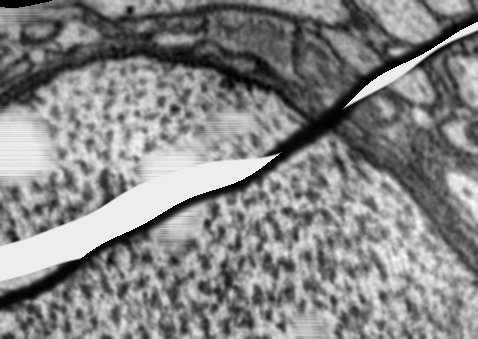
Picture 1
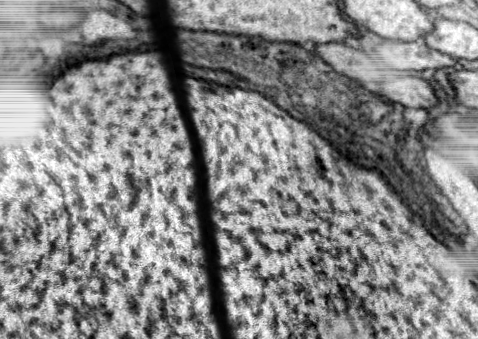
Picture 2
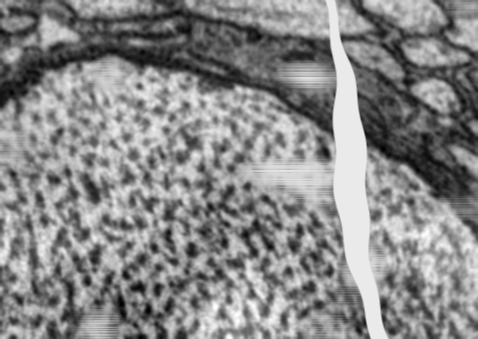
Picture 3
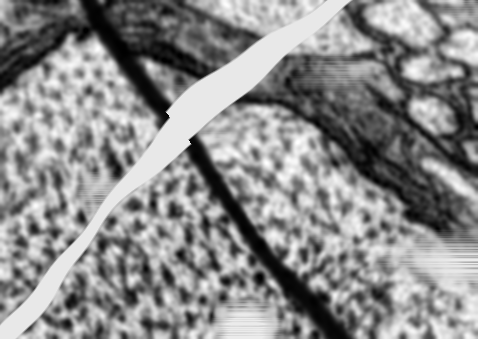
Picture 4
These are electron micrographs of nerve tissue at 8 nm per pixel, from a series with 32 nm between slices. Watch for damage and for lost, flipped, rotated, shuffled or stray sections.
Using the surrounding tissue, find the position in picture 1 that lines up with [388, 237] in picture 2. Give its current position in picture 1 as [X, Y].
[403, 237]

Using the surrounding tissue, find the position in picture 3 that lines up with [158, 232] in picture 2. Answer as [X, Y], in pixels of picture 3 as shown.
[117, 239]

